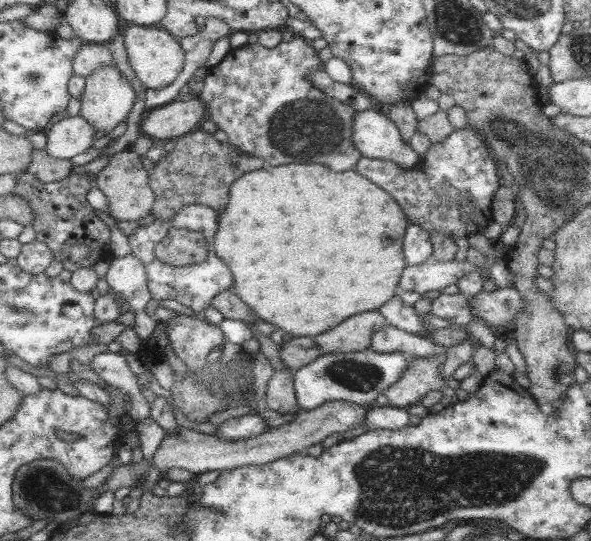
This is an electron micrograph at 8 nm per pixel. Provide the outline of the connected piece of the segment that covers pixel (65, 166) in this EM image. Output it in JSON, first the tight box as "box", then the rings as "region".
{"box":[28,149,75,183],"region":[[[47,149],[34,151],[34,162],[28,167],[28,171],[45,183],[53,183],[69,177],[71,169],[75,167],[72,159],[53,157]]]}

